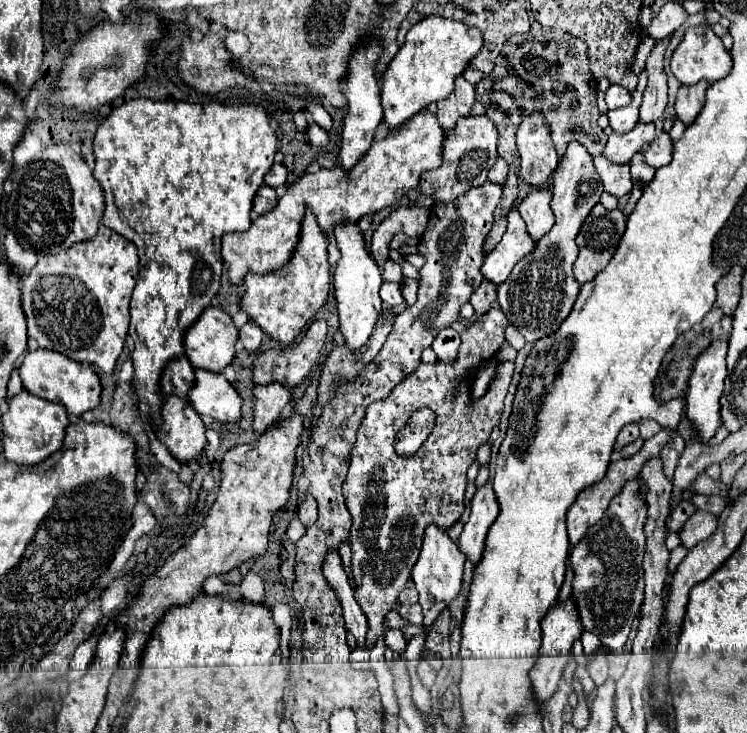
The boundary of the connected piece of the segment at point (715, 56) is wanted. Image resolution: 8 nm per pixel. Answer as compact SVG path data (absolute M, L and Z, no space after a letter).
M707 25L687 29L671 57L671 73L683 85L695 85L701 79L713 83L729 71L731 55Z

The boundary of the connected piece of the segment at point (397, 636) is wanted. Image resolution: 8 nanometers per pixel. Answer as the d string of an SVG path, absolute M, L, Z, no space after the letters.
M390 629L387 632L385 643L387 647L393 651L394 657L397 657L397 655L401 655L401 653L404 654L407 645L406 640L398 629Z

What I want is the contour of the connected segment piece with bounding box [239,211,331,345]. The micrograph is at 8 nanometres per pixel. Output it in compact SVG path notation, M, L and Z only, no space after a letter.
M309 211L301 225L301 241L291 257L291 261L277 273L255 275L249 273L245 277L245 293L241 295L239 309L247 313L249 321L261 327L265 335L271 339L291 345L301 329L311 321L311 317L327 303L329 283L331 283L331 267L327 263L327 245L329 237L319 229L315 215Z

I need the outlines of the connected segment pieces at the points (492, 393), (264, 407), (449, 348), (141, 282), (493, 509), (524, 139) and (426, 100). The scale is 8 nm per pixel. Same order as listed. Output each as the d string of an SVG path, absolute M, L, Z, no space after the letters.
M499 363L497 373L495 373L487 393L477 401L481 401L487 409L501 409L503 411L503 399L507 395L511 377L513 377L513 363Z
M269 383L269 385L255 385L255 421L253 429L257 433L265 433L267 427L271 427L279 417L283 407L291 401L291 391L283 385Z
M453 327L443 329L433 345L431 345L439 357L439 361L457 361L457 349L459 349L459 333Z
M131 99L127 103L123 103L121 107L115 107L111 111L111 115L99 125L95 139L93 139L93 151L95 151L95 169L93 175L95 179L101 183L103 191L105 191L105 213L101 219L101 223L113 231L117 231L119 235L123 235L125 239L133 241L139 249L139 279L137 279L137 287L133 291L131 297L131 325L129 325L129 335L135 341L135 351L131 355L133 359L133 367L135 367L135 375L131 379L131 387L137 399L137 405L141 405L141 399L147 401L149 405L149 421L151 425L159 427L161 425L161 405L163 405L163 397L161 397L161 389L159 389L159 381L161 381L161 373L165 369L165 365L173 359L177 359L179 355L185 353L183 347L183 337L185 331L201 317L201 313L211 307L213 297L217 295L219 287L221 287L221 271L223 271L223 259L221 259L221 237L225 233L233 233L233 231L247 231L251 225L249 213L251 213L251 205L253 205L253 197L257 193L257 189L263 185L263 175L269 171L269 167L273 165L273 157L277 151L277 137L273 133L273 129L269 127L269 119L265 115L265 111L261 107L255 105L219 105L219 103L205 103L205 105L193 105L193 103L173 103L173 101L151 101L151 99Z
M487 483L485 487L477 489L477 493L471 501L469 521L465 523L465 529L457 543L461 547L461 553L467 557L467 561L471 561L473 567L477 567L477 561L481 561L481 557L483 557L487 531L493 525L493 521L497 519L497 513L499 513L499 505L497 505L491 485Z
M533 113L521 123L517 131L517 147L521 155L521 179L533 187L545 187L557 169L559 155L539 113Z
M425 17L423 21L413 25L405 37L405 43L399 47L397 55L389 63L387 71L383 73L383 83L381 83L383 123L387 123L389 129L393 131L393 129L405 125L405 121L409 121L413 115L421 113L429 103L437 103L437 101L449 97L449 93L453 91L455 77L459 77L465 71L465 67L469 65L473 55L481 49L481 39L483 37L481 37L479 29L467 27L463 23L457 23L457 21L445 19L445 17Z

